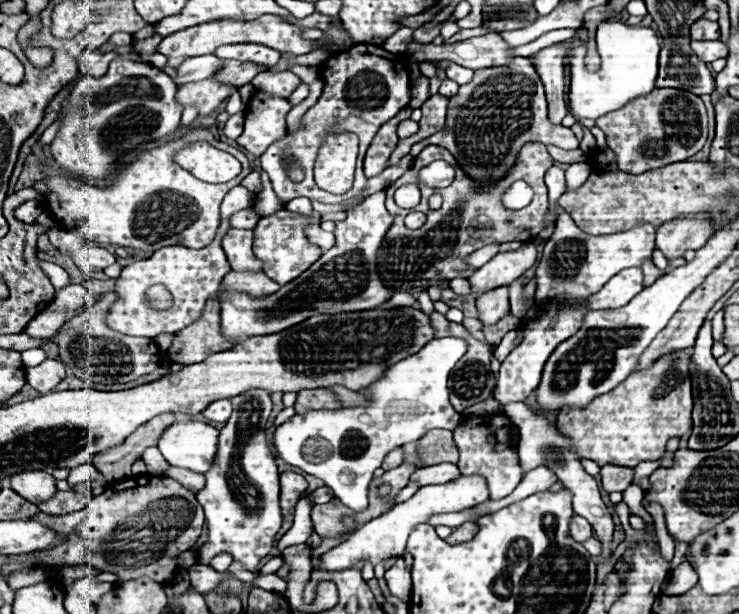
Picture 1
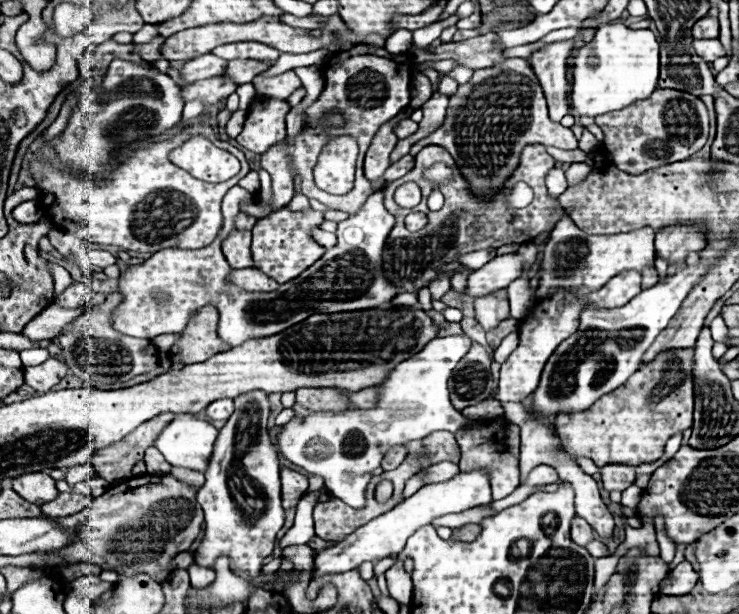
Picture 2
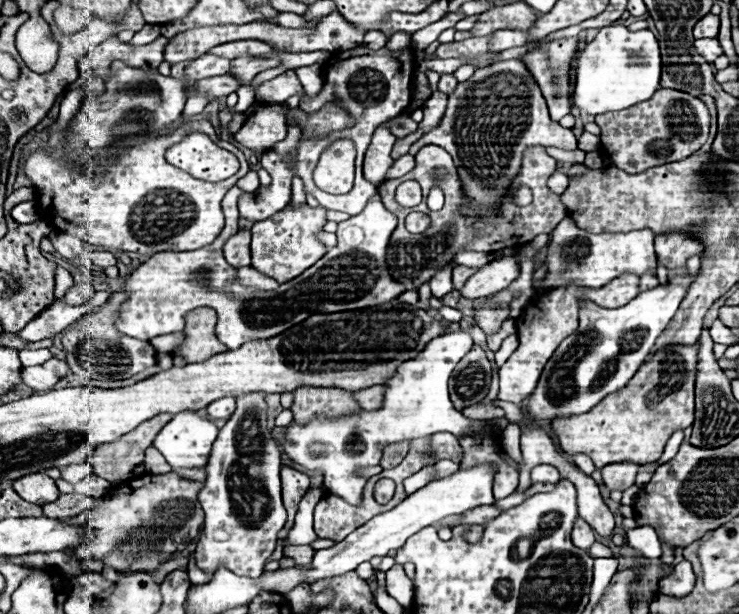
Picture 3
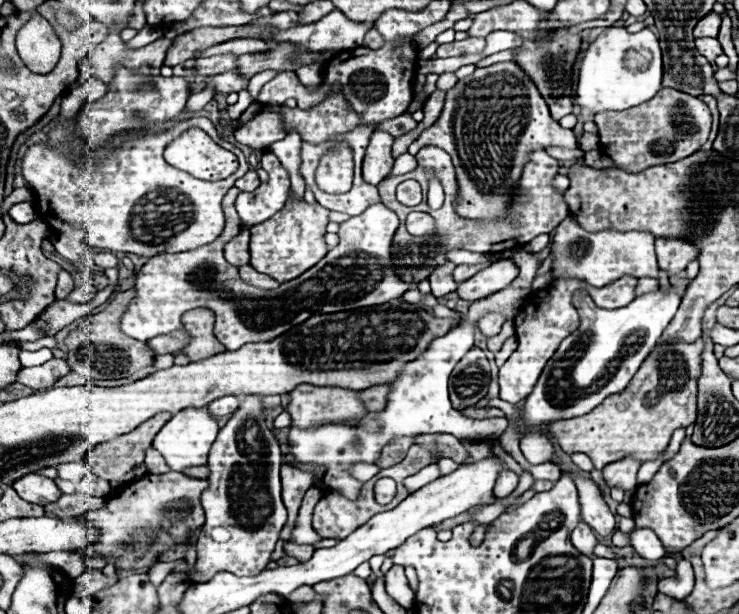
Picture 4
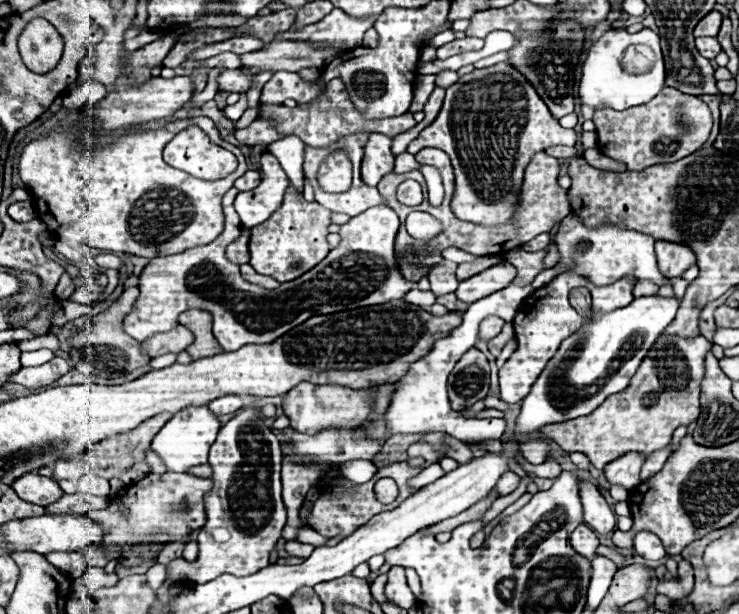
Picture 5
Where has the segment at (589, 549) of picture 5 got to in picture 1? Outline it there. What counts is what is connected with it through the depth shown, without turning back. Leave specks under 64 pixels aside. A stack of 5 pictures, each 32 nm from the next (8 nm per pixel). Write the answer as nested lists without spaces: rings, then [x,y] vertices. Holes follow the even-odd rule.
[[[572,514],[572,518],[570,518],[570,536],[576,542],[584,542],[586,538],[592,536],[592,526],[586,522],[586,518],[582,518],[578,514]]]

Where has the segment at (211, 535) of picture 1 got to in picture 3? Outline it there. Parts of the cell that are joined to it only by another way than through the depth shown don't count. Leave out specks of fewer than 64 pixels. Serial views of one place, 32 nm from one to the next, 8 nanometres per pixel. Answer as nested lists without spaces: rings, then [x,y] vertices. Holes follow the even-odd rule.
[[[244,394],[236,398],[236,412],[230,416],[212,446],[210,460],[206,466],[206,482],[198,494],[198,500],[206,512],[206,524],[196,548],[196,566],[206,572],[216,572],[218,564],[224,562],[228,570],[238,576],[258,578],[266,560],[274,552],[278,532],[286,522],[286,510],[280,498],[280,450],[266,428],[266,394]]]

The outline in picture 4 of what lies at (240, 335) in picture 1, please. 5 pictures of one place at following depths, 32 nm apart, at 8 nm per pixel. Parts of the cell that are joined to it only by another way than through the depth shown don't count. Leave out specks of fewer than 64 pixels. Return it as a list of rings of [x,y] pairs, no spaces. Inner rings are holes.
[[[232,188],[224,196],[222,208],[226,214],[226,228],[212,244],[176,254],[156,254],[134,274],[132,288],[136,296],[120,318],[120,330],[126,336],[146,342],[158,334],[182,328],[184,312],[192,308],[210,308],[216,314],[216,338],[226,350],[238,350],[248,342],[268,342],[292,326],[302,324],[312,314],[378,306],[400,298],[410,290],[390,266],[390,244],[398,228],[398,216],[382,202],[374,202],[362,214],[342,222],[338,230],[338,246],[298,278],[280,284],[276,290],[260,290],[244,284],[238,278],[238,268],[224,260],[226,242],[240,230],[240,218],[234,206],[238,194],[240,190]]]

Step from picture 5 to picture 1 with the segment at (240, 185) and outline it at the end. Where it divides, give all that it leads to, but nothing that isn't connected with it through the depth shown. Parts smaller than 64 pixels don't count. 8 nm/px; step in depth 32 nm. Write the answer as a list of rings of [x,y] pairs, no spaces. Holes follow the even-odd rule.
[[[250,172],[244,180],[242,180],[242,186],[244,188],[248,188],[250,192],[254,192],[254,194],[258,194],[258,192],[262,192],[262,180],[260,180],[260,172]]]

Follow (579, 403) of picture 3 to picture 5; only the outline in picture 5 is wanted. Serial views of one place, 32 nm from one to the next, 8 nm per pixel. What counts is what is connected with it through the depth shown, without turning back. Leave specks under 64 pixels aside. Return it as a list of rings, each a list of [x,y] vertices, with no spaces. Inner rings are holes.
[[[640,296],[624,306],[606,314],[596,314],[586,308],[580,314],[586,316],[586,326],[562,342],[554,358],[546,364],[530,394],[522,402],[522,410],[516,418],[514,440],[520,444],[532,432],[538,432],[546,424],[556,424],[586,416],[596,410],[610,394],[624,390],[638,370],[642,358],[654,346],[658,336],[674,320],[680,302],[676,296]]]

